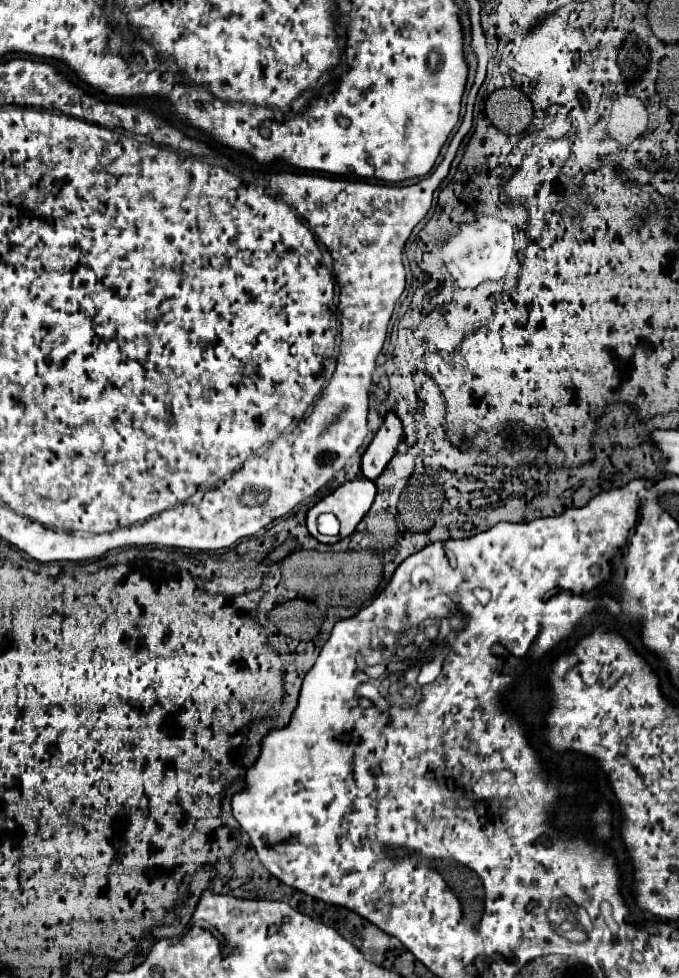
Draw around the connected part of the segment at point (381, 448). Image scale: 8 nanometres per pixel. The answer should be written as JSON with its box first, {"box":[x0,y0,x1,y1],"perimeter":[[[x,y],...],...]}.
{"box":[362,413,402,479],"perimeter":[[[394,413],[384,417],[382,427],[374,435],[372,443],[368,445],[366,453],[362,455],[362,475],[366,479],[378,479],[380,473],[386,469],[390,459],[394,457],[396,445],[402,437],[402,423]]]}

